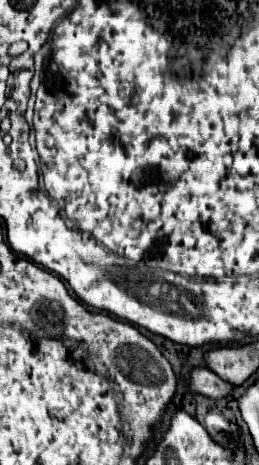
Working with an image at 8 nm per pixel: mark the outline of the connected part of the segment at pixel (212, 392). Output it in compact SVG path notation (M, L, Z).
M195 368L195 370L191 370L189 390L199 392L199 394L203 394L207 398L213 398L213 400L221 400L221 398L231 396L235 386L221 380L215 372L211 372L207 368Z

